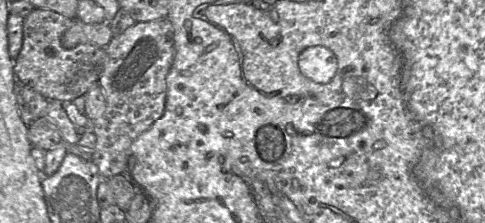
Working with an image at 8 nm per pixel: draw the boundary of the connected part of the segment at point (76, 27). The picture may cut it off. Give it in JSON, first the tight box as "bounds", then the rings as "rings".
{"bounds":[61,18,112,49],"rings":[[[76,18],[62,35],[61,44],[66,49],[72,49],[79,44],[93,44],[106,48],[112,38],[109,23],[86,24]]]}

